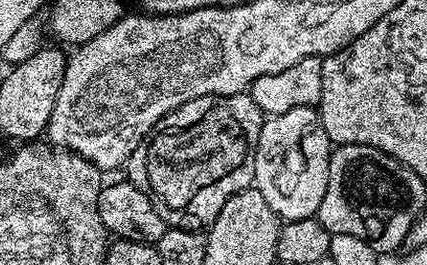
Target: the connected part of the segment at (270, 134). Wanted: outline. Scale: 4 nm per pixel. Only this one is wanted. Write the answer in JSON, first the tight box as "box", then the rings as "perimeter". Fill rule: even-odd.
{"box":[253,107,332,222],"perimeter":[[[297,107],[265,119],[259,127],[253,185],[260,190],[264,202],[284,222],[315,217],[324,200],[332,145],[322,122],[316,119],[314,108]]]}

